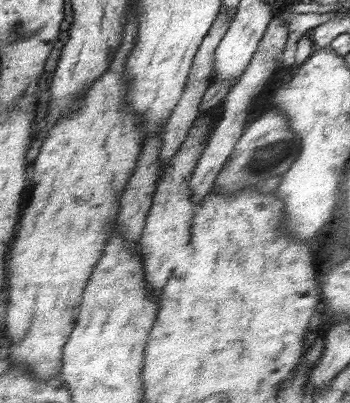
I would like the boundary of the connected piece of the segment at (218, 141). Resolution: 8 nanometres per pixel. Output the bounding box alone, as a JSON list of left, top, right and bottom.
[189,16,288,205]

